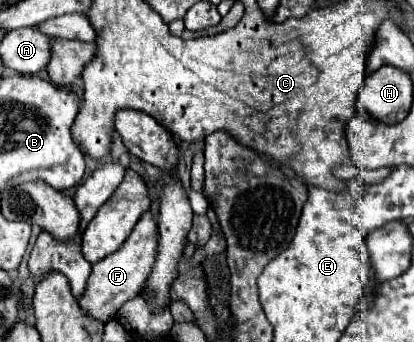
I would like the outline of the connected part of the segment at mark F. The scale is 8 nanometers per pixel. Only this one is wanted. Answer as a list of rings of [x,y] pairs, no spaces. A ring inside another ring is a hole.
[[[149,209],[143,213],[127,241],[115,253],[107,255],[105,259],[93,265],[85,295],[83,299],[79,299],[81,309],[101,321],[113,319],[113,315],[117,313],[117,309],[121,309],[125,301],[137,297],[137,293],[145,285],[145,277],[149,277],[149,269],[153,269],[155,257],[157,257],[157,215]]]

